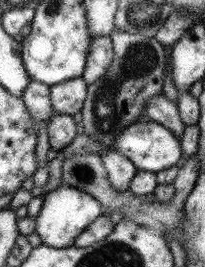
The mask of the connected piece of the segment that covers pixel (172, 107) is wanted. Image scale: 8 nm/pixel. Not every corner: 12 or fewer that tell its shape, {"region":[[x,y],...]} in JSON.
{"region":[[162,93],[147,99],[145,113],[178,138],[186,125],[177,102]]}

